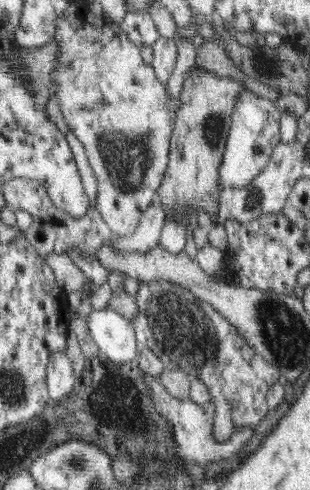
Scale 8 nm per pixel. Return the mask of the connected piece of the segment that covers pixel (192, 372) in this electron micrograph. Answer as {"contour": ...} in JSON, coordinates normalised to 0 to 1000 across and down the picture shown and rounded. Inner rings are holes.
{"contour":[[[490,571],[487,576],[452,573],[448,582],[455,582],[455,586],[448,588],[448,598],[439,602],[448,639],[429,653],[445,704],[487,712],[523,735],[535,753],[590,757],[600,765],[610,765],[613,771],[639,771],[645,773],[645,780],[658,782],[658,788],[665,788],[671,800],[677,800],[684,824],[694,827],[690,863],[684,863],[690,865],[690,871],[684,871],[690,873],[690,884],[684,886],[697,890],[703,902],[732,898],[761,878],[771,876],[771,871],[800,869],[819,876],[819,871],[832,867],[832,859],[845,859],[845,855],[858,851],[858,839],[871,835],[861,827],[861,806],[865,798],[871,798],[871,794],[897,780],[897,767],[903,763],[897,751],[858,739],[839,722],[826,720],[826,714],[819,714],[813,706],[800,704],[794,690],[774,684],[761,673],[761,667],[752,667],[710,639],[697,637],[677,620],[632,608],[610,592],[587,588],[568,578],[542,576],[539,571]]]}

